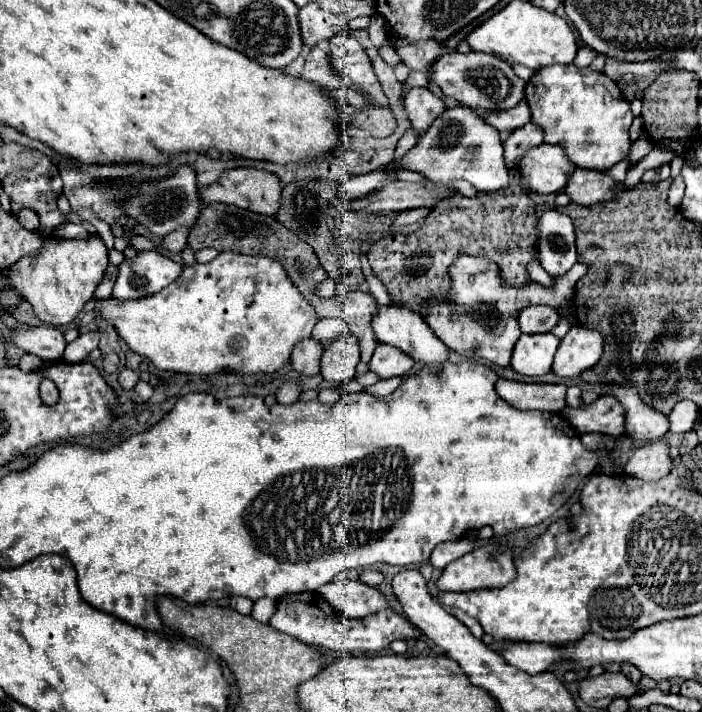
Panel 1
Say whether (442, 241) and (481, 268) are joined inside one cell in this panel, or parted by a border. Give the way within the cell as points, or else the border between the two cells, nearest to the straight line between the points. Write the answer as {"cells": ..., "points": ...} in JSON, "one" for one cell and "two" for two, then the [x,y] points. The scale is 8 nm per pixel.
{"cells":"two","points":[[449,294],[447,272],[453,265],[454,259],[461,254],[491,259],[500,267],[501,278],[504,278],[504,281],[509,286],[516,287]]}

